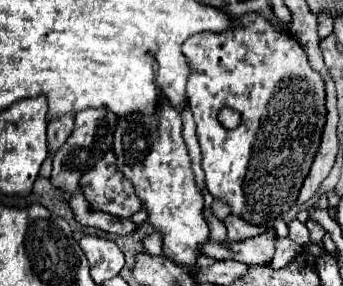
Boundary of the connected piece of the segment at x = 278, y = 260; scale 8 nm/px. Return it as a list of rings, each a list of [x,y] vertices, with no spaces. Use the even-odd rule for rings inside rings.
[[[279,237],[277,239],[277,251],[275,251],[275,259],[271,261],[271,267],[273,269],[281,269],[281,267],[287,267],[297,255],[301,255],[303,247],[291,239],[283,239]]]

